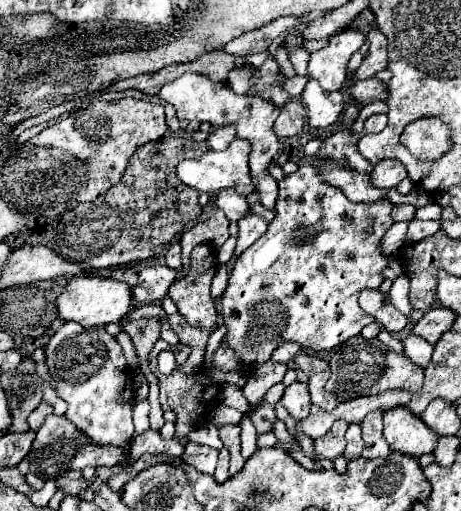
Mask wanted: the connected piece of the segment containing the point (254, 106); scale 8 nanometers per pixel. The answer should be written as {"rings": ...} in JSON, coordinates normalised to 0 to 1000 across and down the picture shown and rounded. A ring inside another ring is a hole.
{"rings":[[[395,145],[373,164],[360,164],[347,176],[343,188],[351,196],[369,200],[382,211],[382,223],[386,223],[390,239],[430,235],[430,239],[456,239],[460,247],[499,247],[499,243],[508,243],[512,247],[512,266],[538,274],[542,286],[547,286],[538,321],[542,321],[547,360],[551,360],[551,372],[564,387],[564,399],[577,411],[594,407],[603,372],[599,372],[599,352],[590,344],[581,344],[577,325],[594,313],[594,305],[607,290],[603,270],[590,258],[590,243],[603,231],[607,215],[594,211],[590,200],[564,196],[564,192],[551,192],[551,188],[516,188],[495,172],[490,160],[460,160],[451,149],[438,149],[438,145]]]}

